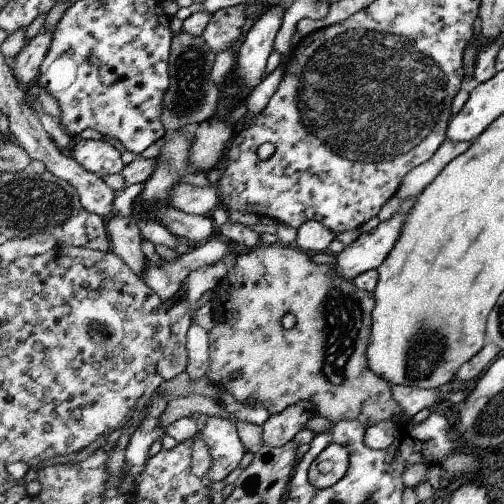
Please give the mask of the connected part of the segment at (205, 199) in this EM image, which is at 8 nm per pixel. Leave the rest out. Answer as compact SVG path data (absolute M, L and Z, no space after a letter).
M188 183L174 185L168 195L169 204L189 215L205 215L221 206L216 185L209 184L206 188Z

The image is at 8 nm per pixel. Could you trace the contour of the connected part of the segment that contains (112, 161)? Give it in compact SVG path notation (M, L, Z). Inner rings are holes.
M81 139L72 152L76 162L100 177L121 172L125 165L120 155L121 152L106 139Z

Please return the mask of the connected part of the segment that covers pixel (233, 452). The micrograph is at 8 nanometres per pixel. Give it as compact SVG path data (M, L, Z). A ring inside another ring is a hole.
M211 416L200 423L201 439L211 452L209 484L224 480L232 470L238 468L244 458L244 446L240 440L237 424L232 419Z

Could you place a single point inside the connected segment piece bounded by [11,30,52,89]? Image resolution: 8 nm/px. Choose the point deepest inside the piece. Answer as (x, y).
(25, 66)

